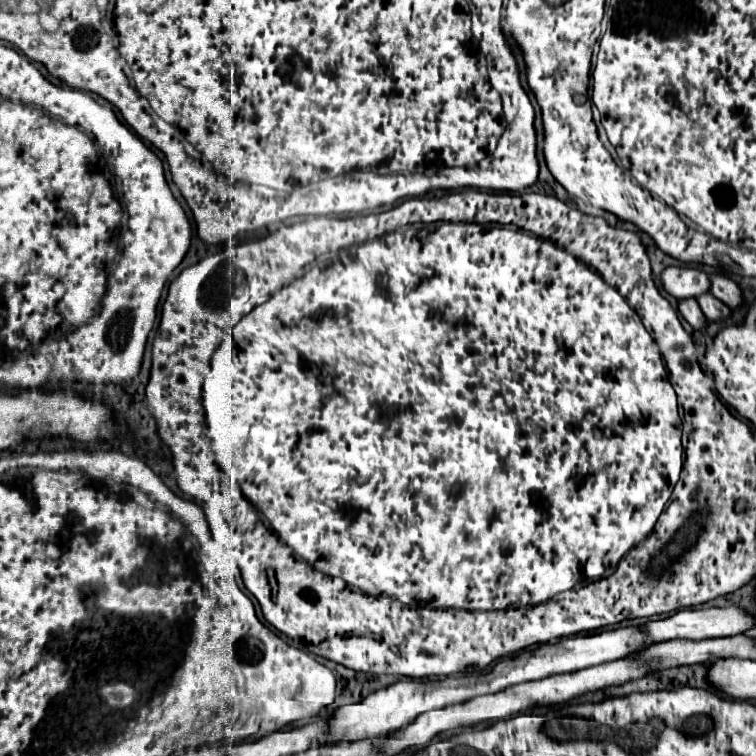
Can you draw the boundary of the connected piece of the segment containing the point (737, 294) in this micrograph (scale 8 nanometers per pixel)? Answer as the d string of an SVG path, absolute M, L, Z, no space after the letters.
M721 273L711 275L709 281L711 281L709 291L711 291L717 299L721 299L725 305L729 305L731 309L735 309L735 307L741 305L741 289L739 289L739 285L737 285L735 281L731 281L729 277L725 277L725 275L721 275Z

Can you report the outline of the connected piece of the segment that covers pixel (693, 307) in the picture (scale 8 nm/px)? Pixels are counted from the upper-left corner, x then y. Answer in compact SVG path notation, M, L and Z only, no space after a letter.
M679 299L677 309L679 309L679 313L685 317L685 321L691 327L695 327L695 329L703 329L705 327L705 315L699 309L699 305L697 305L695 299Z

